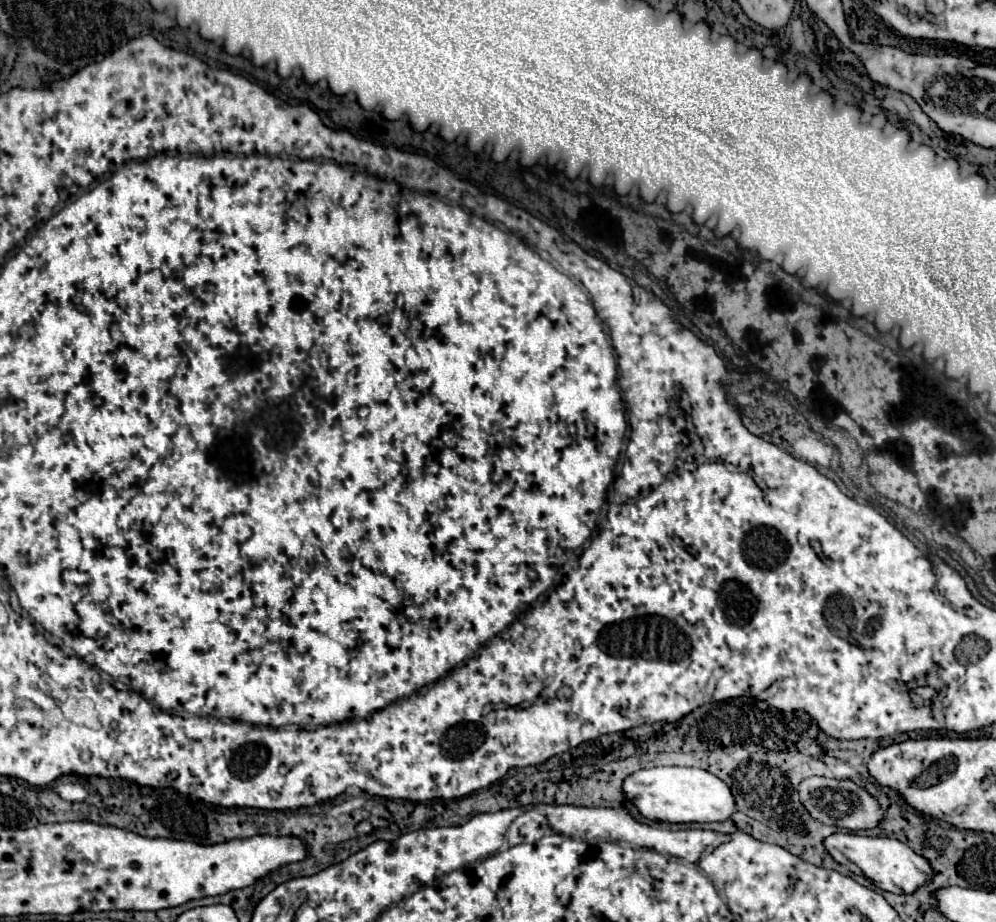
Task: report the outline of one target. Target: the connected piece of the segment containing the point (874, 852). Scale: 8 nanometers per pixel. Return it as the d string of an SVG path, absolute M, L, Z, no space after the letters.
M834 833L824 841L828 853L836 863L848 867L856 873L856 867L868 877L878 889L888 893L914 893L922 885L932 881L932 865L922 855L916 855L906 843L896 839L880 839L880 837L862 837L854 833Z

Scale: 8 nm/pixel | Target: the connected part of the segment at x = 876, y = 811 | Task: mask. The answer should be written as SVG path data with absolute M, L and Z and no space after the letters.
M808 777L800 783L800 801L804 807L810 811L810 815L824 823L824 825L836 825L844 827L850 831L860 831L860 829L872 829L880 825L880 819L884 819L884 809L864 787L856 785L854 781L836 781L828 777Z

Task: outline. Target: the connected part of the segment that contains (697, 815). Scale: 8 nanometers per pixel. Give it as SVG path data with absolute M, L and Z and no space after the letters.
M652 767L652 769L636 771L624 779L624 793L640 809L644 817L664 823L718 823L732 819L736 811L732 789L720 777L698 767Z

